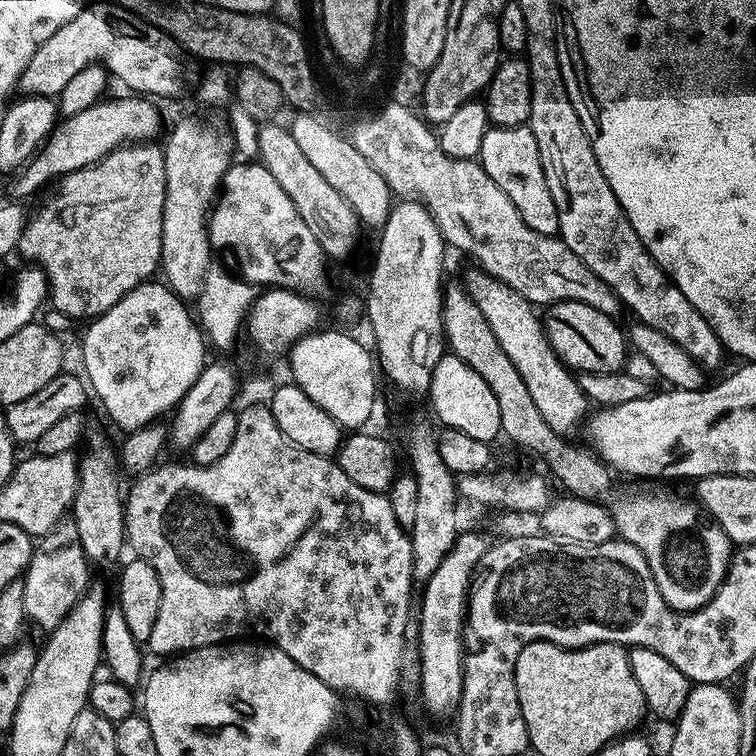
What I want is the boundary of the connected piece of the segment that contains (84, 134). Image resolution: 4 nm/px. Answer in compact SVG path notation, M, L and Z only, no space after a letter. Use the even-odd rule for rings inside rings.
M136 94L126 98L103 99L81 113L61 119L31 160L11 177L13 197L32 196L36 188L67 172L97 164L102 158L126 143L143 143L157 139L162 118L151 99Z

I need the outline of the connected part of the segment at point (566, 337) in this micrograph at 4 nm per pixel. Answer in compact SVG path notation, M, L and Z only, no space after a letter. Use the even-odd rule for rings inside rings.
M563 300L551 305L543 313L544 333L548 336L550 346L558 354L558 358L573 373L610 374L621 371L627 365L630 355L630 341L623 327L619 328L613 317L602 314L602 310L594 310L594 306L586 306L586 302Z

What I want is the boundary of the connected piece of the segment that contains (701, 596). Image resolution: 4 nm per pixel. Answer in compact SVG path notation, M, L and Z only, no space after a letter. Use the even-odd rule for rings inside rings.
M624 492L616 501L611 501L610 511L616 523L619 539L630 542L638 546L638 550L642 550L642 558L646 558L654 574L654 580L658 582L658 590L662 590L665 602L673 610L693 612L703 604L708 604L710 598L714 598L718 586L728 572L734 545L731 538L716 525L715 520L702 515L702 509L695 499L687 500L686 497L675 496L672 492Z

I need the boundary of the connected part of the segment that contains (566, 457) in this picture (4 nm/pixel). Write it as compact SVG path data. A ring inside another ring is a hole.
M463 283L450 284L444 288L444 339L447 351L451 355L462 358L462 362L466 362L466 366L470 366L470 370L474 370L474 374L478 374L478 378L482 378L482 382L486 382L486 386L490 386L490 390L494 390L494 399L498 401L501 433L505 437L508 435L518 447L525 448L530 455L545 460L548 463L549 470L556 475L557 481L555 480L555 483L557 485L560 483L564 487L561 489L565 493L585 498L603 497L600 495L612 484L611 478L608 477L610 475L608 465L593 455L587 447L584 447L584 449L579 448L576 444L568 444L572 442L559 436L554 430L550 430L546 418L542 418L541 412L538 411L538 405L530 398L530 393L526 390L526 382L522 382L522 374L518 374L514 362L510 362L506 350L502 350L502 346L498 344L498 338L494 338L494 330L490 330L486 318L482 318L482 310L478 310L478 306L474 306L474 302L470 298L470 294L464 289Z

